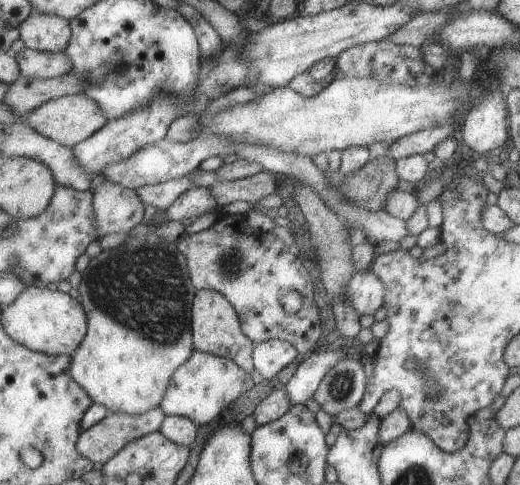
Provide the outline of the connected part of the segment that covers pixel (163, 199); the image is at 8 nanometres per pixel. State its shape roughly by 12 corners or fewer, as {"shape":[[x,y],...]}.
{"shape":[[189,174],[137,193],[146,206],[166,212],[195,186]]}

